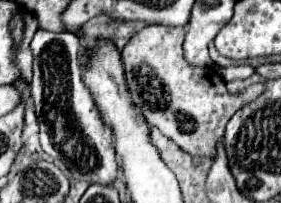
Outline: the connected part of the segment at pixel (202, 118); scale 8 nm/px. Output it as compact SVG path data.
M150 25L128 41L122 51L128 91L148 125L158 127L190 155L216 157L216 145L224 139L226 121L230 121L238 109L258 99L264 93L264 83L254 83L230 95L214 67L194 67L184 59L184 33L184 27Z

